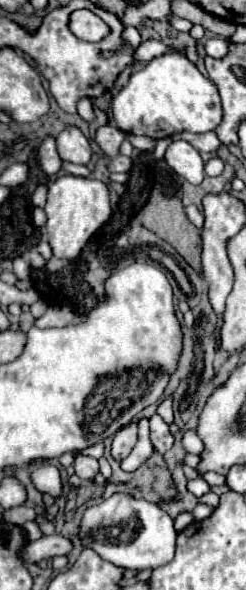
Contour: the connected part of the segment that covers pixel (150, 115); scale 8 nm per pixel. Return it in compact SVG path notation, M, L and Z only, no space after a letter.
M165 53L165 55L151 59L145 69L129 77L127 85L113 99L113 117L117 121L117 127L123 129L125 133L163 139L163 137L171 137L173 133L181 133L181 131L191 131L191 133L213 131L221 123L223 109L221 109L219 89L209 77L201 75L201 71L185 55Z

